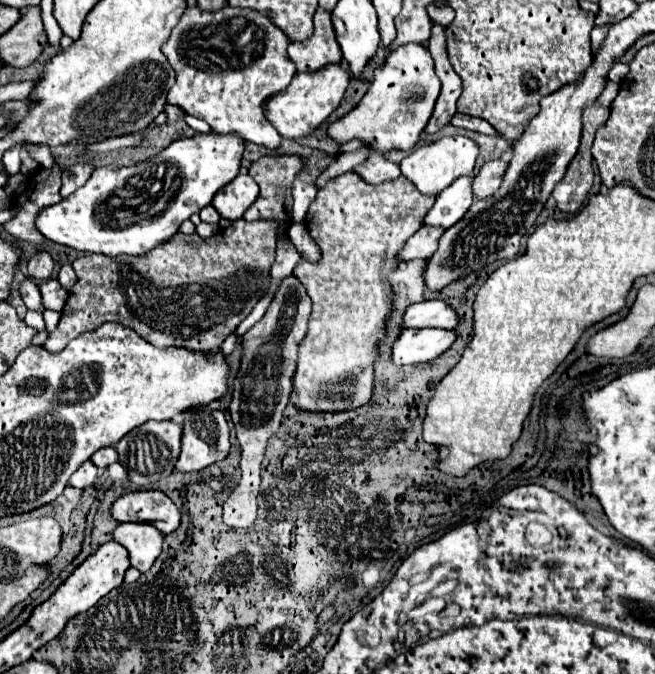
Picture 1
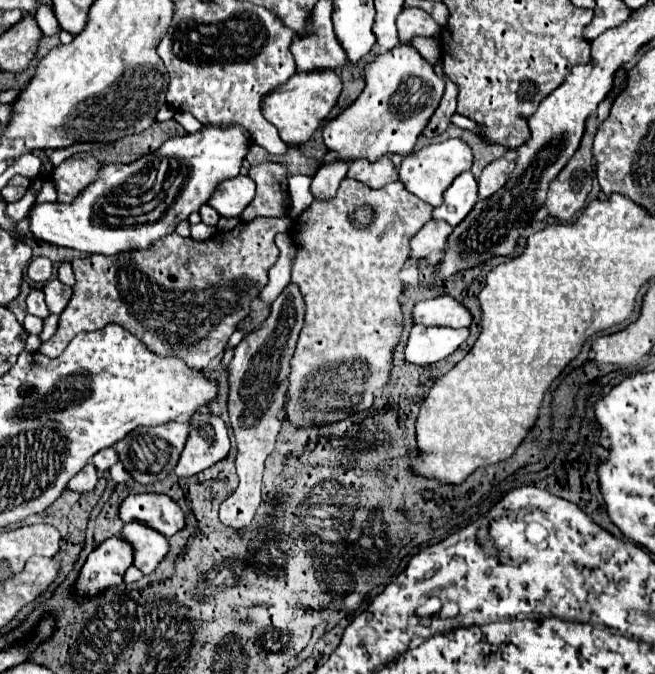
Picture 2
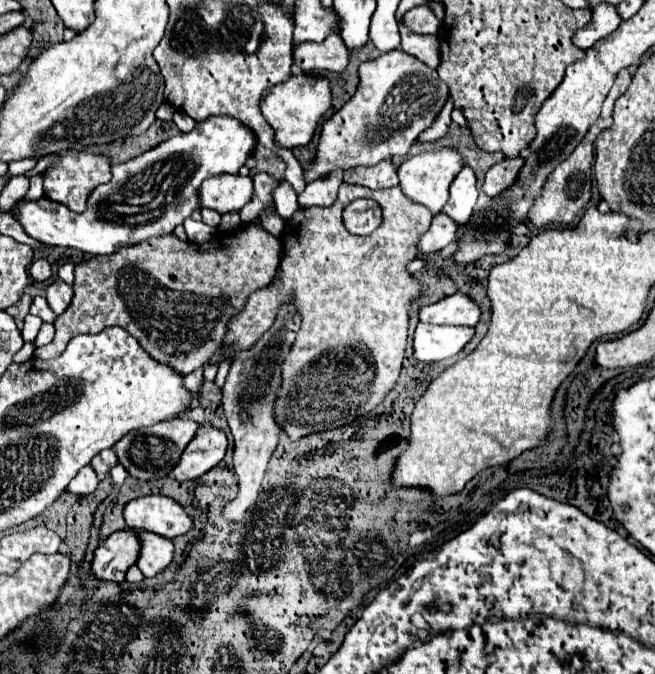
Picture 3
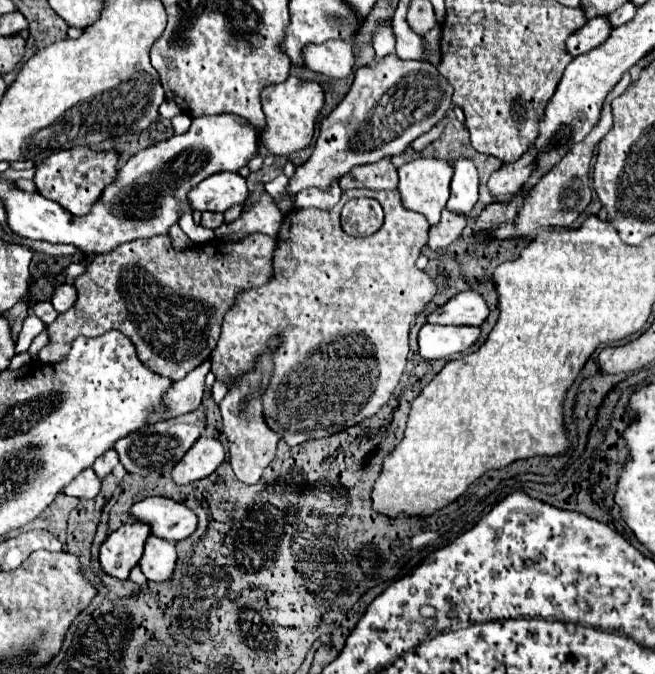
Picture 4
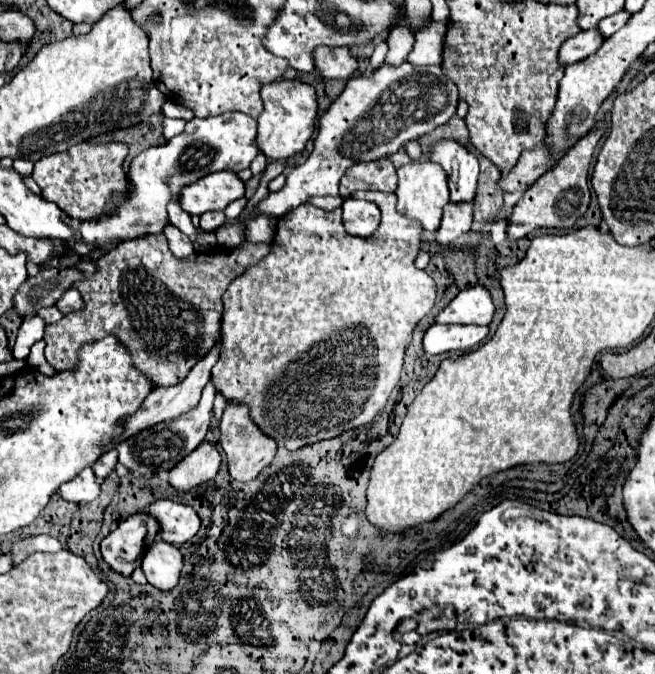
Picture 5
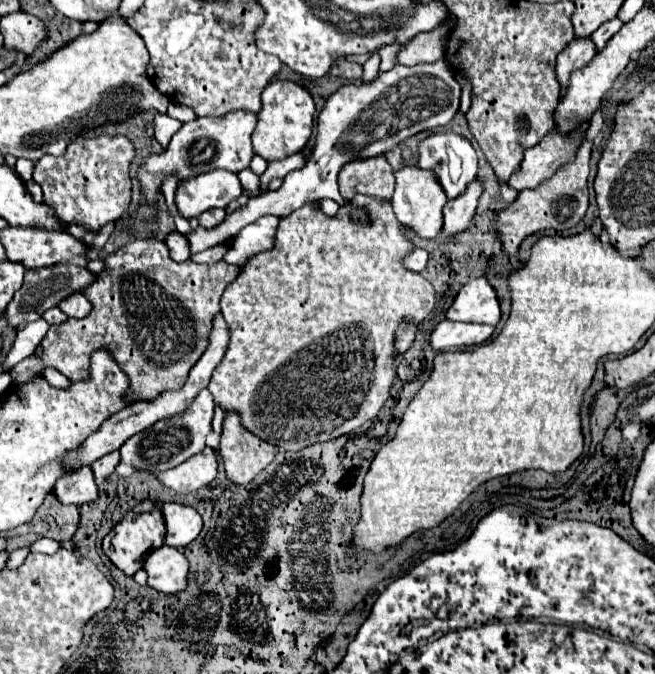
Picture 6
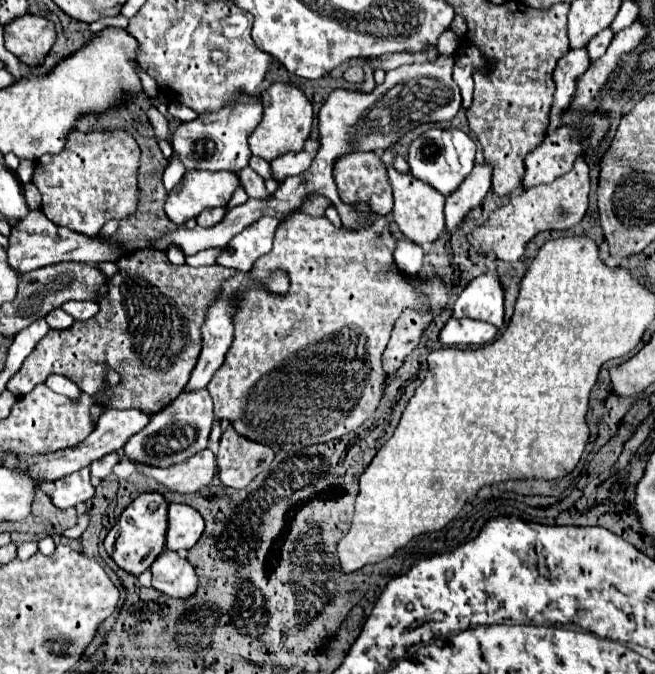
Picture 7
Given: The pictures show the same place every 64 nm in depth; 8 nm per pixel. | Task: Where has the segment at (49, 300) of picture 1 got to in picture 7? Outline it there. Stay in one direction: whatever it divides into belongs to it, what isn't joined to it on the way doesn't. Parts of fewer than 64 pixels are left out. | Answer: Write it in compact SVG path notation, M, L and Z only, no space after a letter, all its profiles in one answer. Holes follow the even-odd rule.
M68 302L62 306L62 310L68 312L70 316L74 316L76 320L84 322L84 320L90 320L92 316L96 316L98 304L96 302Z

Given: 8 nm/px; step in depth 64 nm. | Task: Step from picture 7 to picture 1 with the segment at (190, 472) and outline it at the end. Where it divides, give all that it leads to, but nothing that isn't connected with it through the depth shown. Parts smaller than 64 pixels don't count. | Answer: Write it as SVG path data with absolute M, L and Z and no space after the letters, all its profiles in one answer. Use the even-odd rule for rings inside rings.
M188 410L184 416L182 452L176 462L178 472L198 472L218 460L224 460L230 450L230 430L220 410Z

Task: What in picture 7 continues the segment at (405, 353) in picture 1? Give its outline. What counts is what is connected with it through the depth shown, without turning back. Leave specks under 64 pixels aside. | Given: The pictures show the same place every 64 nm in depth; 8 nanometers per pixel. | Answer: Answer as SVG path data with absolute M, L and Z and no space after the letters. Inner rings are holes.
M450 318L440 332L440 342L444 346L484 346L494 340L496 332L498 328L488 322Z

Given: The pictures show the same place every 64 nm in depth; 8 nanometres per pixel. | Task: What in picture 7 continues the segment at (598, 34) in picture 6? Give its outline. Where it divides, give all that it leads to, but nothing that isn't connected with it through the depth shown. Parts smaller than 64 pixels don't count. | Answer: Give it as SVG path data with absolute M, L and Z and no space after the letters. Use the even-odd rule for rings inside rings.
M610 28L602 30L596 38L592 38L592 42L586 46L586 50L588 50L588 58L590 58L590 64L594 64L600 56L604 56L604 52L606 52L610 40L612 40L612 32L610 32Z

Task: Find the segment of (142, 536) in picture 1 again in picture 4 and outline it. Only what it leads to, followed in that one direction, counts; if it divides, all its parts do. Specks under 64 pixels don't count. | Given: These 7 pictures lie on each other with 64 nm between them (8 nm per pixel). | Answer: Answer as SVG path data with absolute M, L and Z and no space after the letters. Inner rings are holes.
M150 536L144 546L140 568L144 576L152 582L170 582L174 576L176 560L178 560L178 554L172 542L160 540L158 536Z

